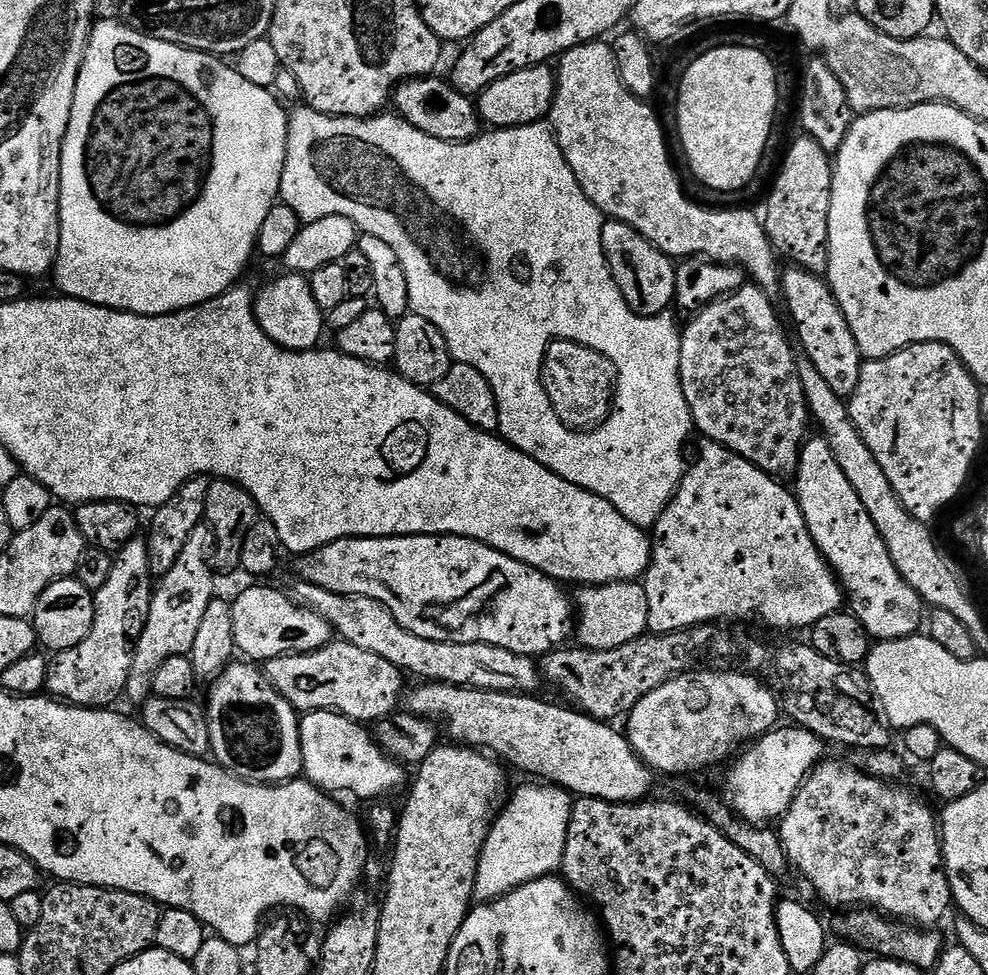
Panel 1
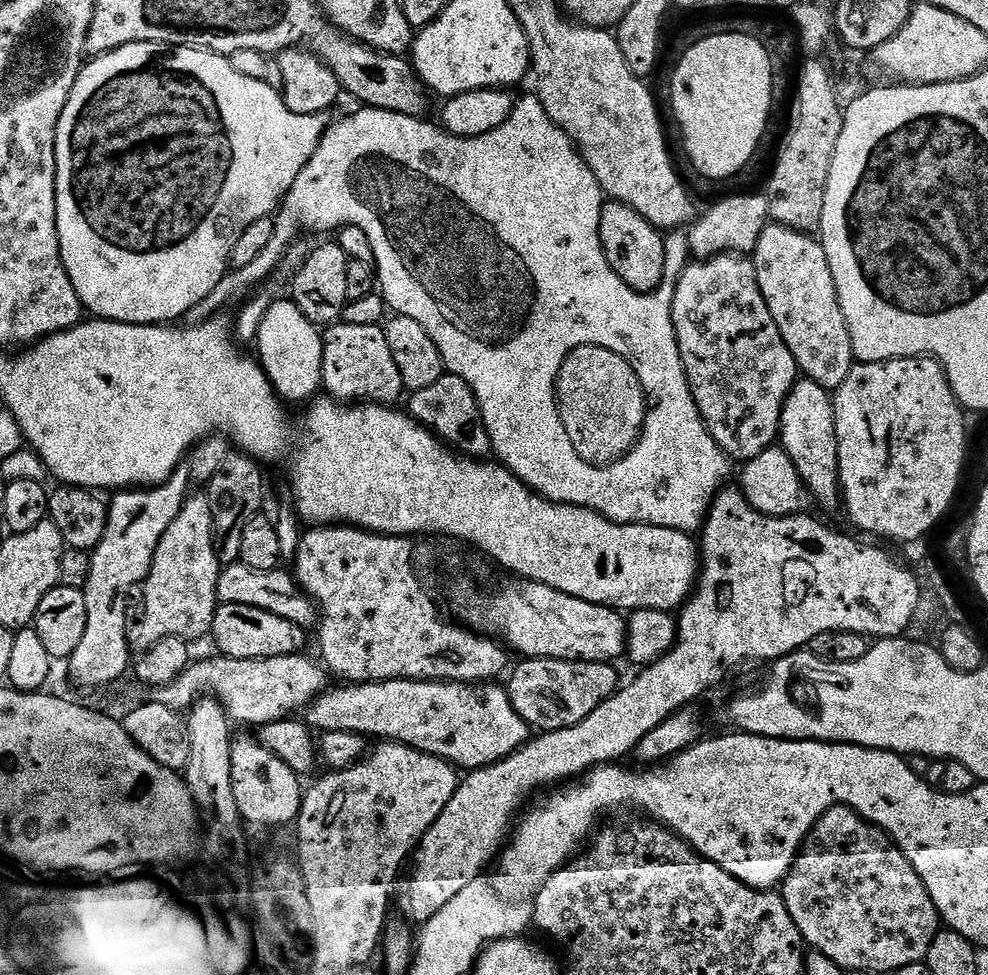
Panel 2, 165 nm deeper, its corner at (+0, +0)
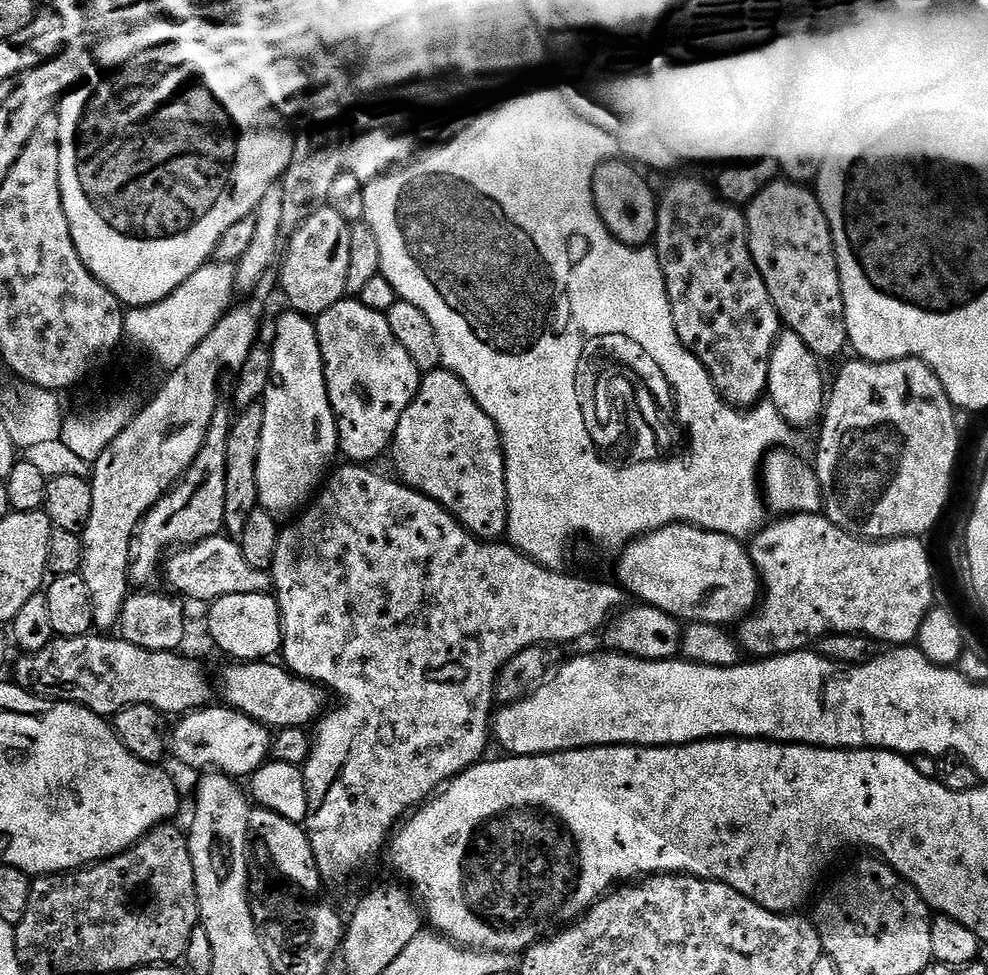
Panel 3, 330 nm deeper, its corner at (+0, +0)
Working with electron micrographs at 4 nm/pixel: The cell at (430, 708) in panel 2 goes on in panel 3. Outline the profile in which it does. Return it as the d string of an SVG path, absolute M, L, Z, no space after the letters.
M232 662L229 668L225 670L224 677L218 680L218 688L224 691L223 703L232 708L235 712L249 716L260 724L265 724L270 730L279 730L281 728L308 728L315 725L317 721L325 715L324 696L325 689L320 685L312 683L310 680L304 680L300 676L295 676L287 668L276 662Z

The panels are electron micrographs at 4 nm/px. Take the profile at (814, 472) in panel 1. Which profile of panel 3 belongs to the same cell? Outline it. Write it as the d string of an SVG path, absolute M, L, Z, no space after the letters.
M781 331L770 358L766 396L789 429L815 429L821 423L826 407L826 382L824 386L824 372L820 367L821 361L804 345L802 338L798 338L798 334Z

